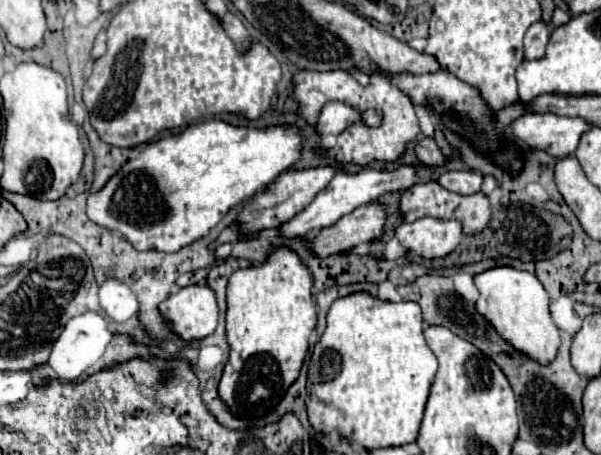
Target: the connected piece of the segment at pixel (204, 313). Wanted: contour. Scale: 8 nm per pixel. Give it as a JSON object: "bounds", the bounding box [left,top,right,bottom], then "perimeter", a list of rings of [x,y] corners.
{"bounds":[159,284,219,342],"perimeter":[[[207,284],[185,286],[159,304],[165,324],[185,342],[203,340],[217,328],[219,308]]]}

